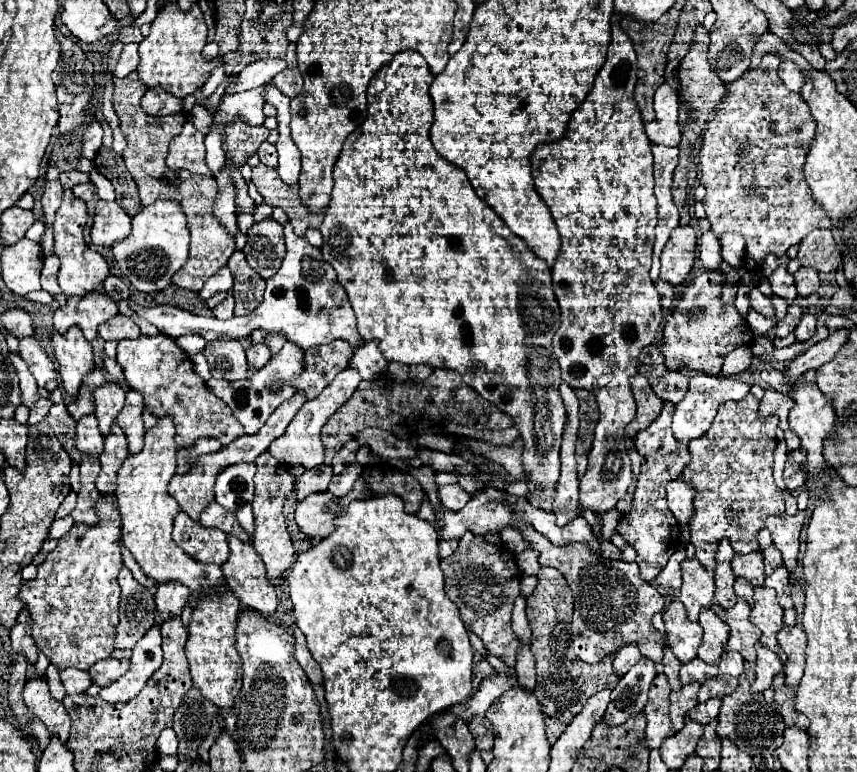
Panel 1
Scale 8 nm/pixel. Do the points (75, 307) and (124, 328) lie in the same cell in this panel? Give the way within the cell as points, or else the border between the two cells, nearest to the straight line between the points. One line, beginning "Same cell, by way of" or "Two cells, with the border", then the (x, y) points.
Two cells, with the border (98, 337), (98, 326), (101, 326), (104, 322), (106, 322), (106, 320), (110, 320), (110, 318), (113, 318), (114, 316), (117, 316), (119, 314)

